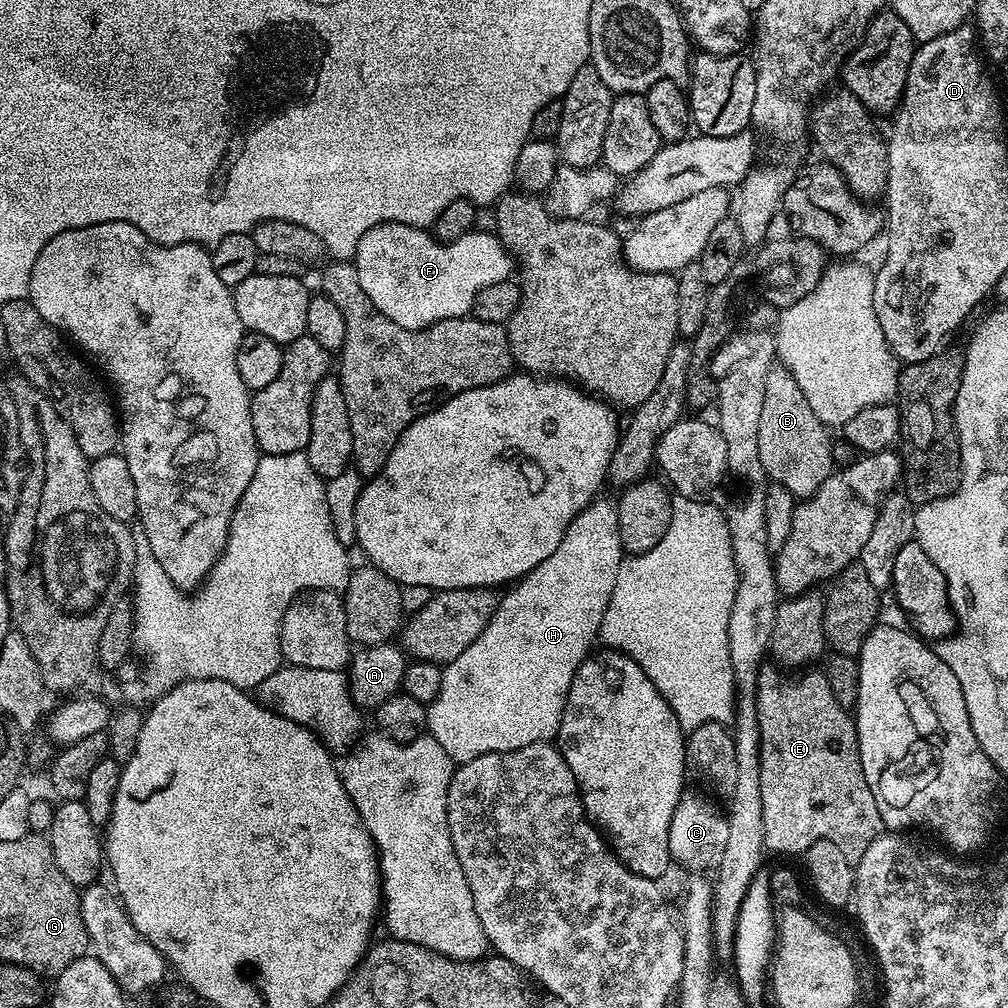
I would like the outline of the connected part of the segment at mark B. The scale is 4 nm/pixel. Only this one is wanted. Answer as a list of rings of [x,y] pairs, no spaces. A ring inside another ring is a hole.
[[[779,362],[772,364],[770,370],[766,370],[766,391],[762,398],[761,421],[758,422],[758,454],[765,475],[797,499],[812,496],[836,466],[827,433],[827,427],[812,412],[787,366]]]

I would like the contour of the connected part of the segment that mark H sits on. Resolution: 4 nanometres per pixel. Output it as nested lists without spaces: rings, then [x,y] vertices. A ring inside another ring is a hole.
[[[603,498],[593,500],[570,522],[554,554],[527,572],[515,586],[509,587],[505,596],[499,597],[486,630],[482,630],[482,634],[478,634],[478,638],[458,654],[458,658],[443,665],[438,698],[427,705],[426,732],[446,750],[456,766],[482,754],[509,752],[522,746],[555,741],[572,679],[597,643],[602,614],[606,614],[606,606],[610,606],[618,566],[625,555],[616,504]]]

